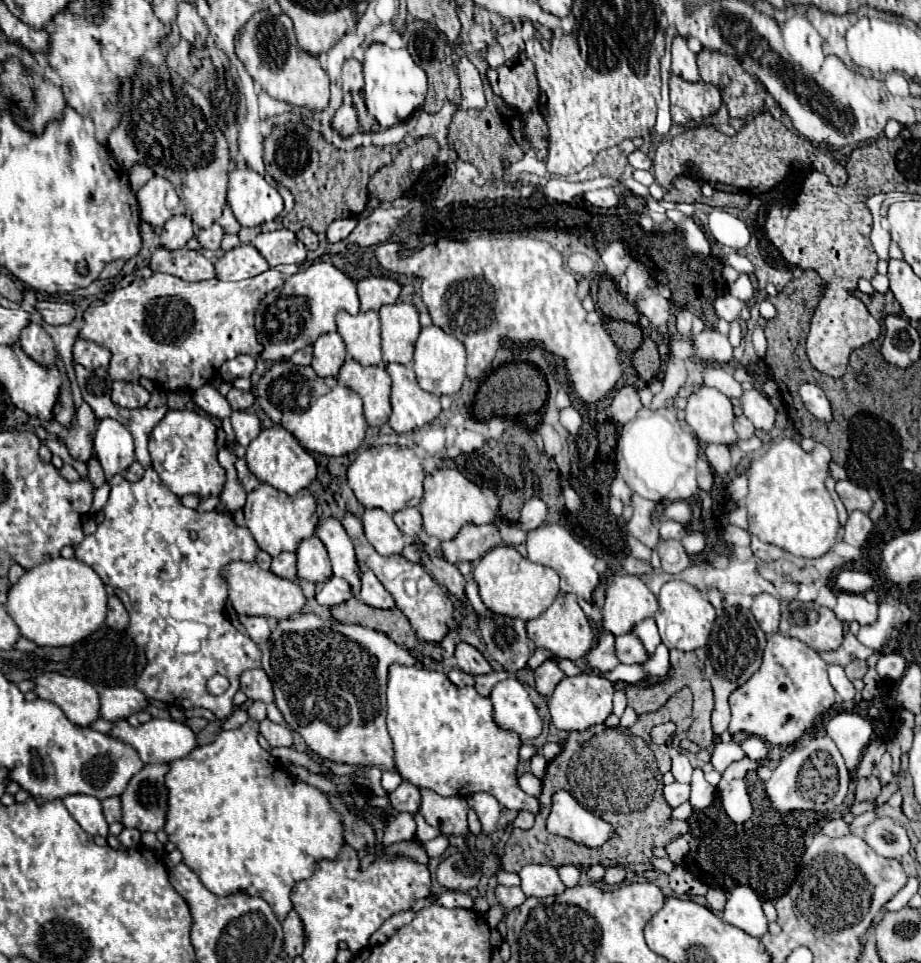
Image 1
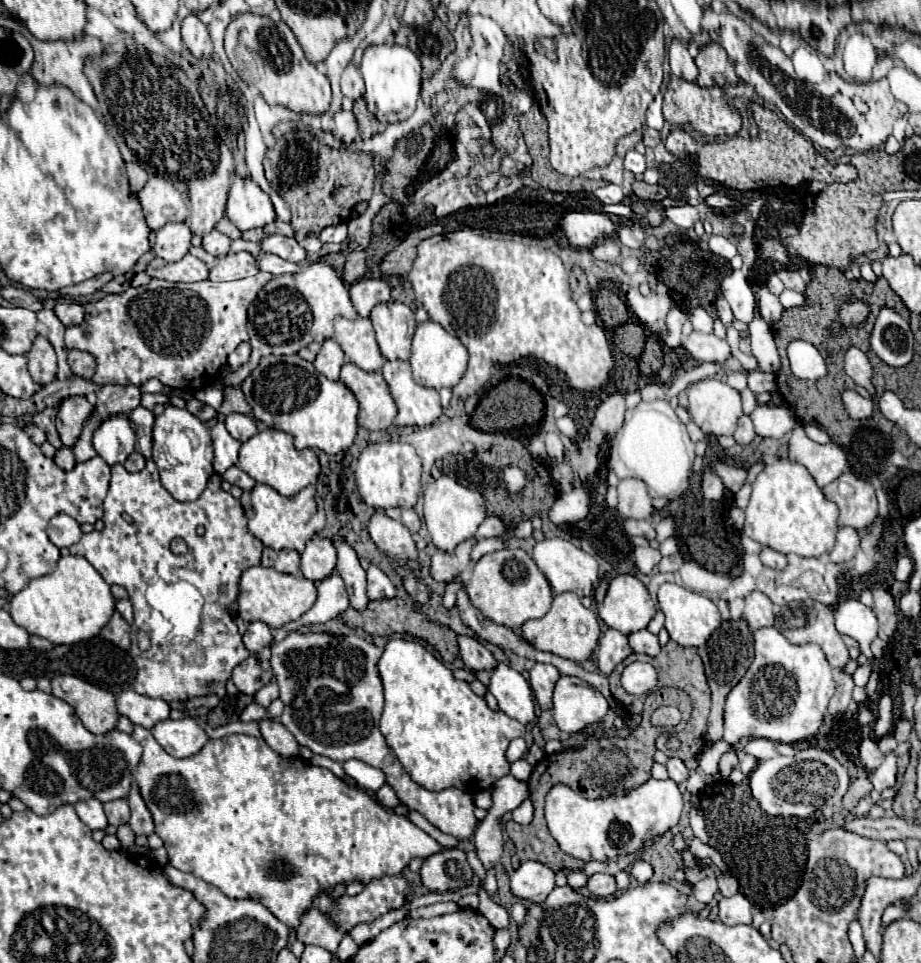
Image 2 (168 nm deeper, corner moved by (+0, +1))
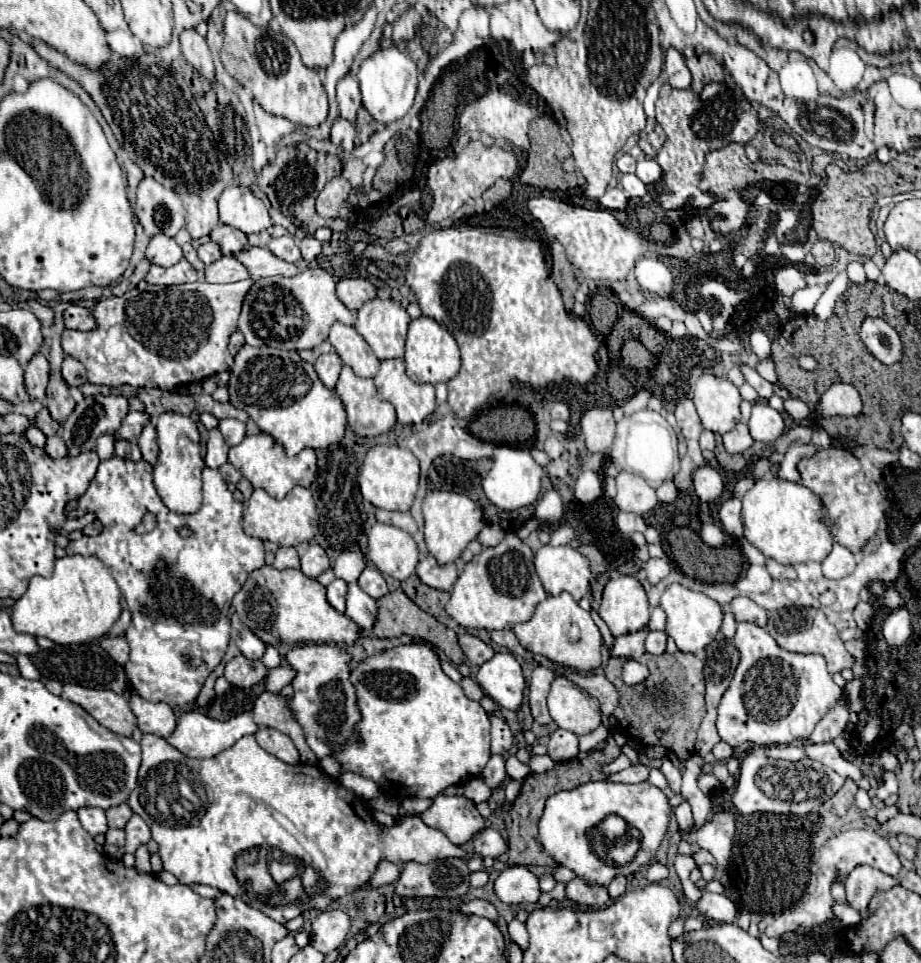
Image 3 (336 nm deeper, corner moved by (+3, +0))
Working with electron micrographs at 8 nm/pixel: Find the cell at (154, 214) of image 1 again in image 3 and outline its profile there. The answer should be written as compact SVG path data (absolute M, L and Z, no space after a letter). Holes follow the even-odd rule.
M145 177L137 187L135 215L149 237L157 233L167 233L175 237L185 221L183 205L177 193L165 189L153 177Z

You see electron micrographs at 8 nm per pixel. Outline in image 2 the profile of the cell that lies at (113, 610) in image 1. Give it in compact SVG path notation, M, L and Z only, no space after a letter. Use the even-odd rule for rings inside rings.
M114 612L112 620L102 628L100 636L122 650L130 650L130 624L118 612Z

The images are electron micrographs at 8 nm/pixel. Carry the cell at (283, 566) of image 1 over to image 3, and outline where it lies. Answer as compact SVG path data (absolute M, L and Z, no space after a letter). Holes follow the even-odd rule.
M279 547L275 555L275 569L299 569L299 553L293 547Z

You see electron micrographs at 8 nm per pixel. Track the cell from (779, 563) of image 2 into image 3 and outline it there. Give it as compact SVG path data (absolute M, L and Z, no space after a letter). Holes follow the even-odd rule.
M767 559L767 571L773 579L795 579L795 569L791 565L781 565L773 559Z

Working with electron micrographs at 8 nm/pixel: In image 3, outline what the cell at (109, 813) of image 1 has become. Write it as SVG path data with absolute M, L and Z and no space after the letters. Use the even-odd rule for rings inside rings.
M127 803L123 805L115 805L111 809L107 809L107 821L109 821L109 827L117 827L117 829L123 829L129 821L129 817L133 815L131 807Z

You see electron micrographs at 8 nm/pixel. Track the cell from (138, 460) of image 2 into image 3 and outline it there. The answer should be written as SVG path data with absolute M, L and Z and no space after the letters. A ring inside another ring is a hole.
M117 441L114 455L117 455L119 459L129 459L129 461L141 459L141 451L139 451L137 443L133 443L133 441Z

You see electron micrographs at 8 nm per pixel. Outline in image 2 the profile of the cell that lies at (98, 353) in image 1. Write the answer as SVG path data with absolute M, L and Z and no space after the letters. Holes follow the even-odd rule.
M70 350L68 354L68 364L72 368L72 374L84 378L84 380L90 380L94 376L94 358L88 354L88 352L80 352L80 350Z

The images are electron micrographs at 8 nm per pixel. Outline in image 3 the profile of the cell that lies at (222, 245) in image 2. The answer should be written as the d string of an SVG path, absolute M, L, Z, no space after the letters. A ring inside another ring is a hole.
M207 241L207 243L203 243L199 249L197 249L197 253L199 253L199 259L207 265L207 263L213 263L213 261L217 261L219 257L221 257L221 249L219 249L219 245L215 243L215 241Z

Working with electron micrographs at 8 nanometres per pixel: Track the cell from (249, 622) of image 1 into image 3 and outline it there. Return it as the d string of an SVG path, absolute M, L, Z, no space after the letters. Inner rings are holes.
M247 627L241 631L241 637L237 639L237 647L247 659L261 659L265 653L265 643L259 637L255 637L255 633L251 633L251 629Z

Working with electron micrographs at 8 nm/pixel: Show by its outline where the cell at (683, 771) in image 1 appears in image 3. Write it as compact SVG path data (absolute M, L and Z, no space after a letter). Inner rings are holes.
M663 759L663 765L661 765L661 771L663 771L663 775L667 777L667 781L669 781L669 787L677 793L679 791L679 787L681 787L681 771L671 763L671 759Z

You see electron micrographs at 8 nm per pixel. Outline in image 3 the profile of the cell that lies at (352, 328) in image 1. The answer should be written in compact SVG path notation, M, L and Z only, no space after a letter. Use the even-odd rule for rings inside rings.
M335 323L329 333L329 343L335 347L341 361L349 365L359 377L375 377L379 371L379 359L355 327Z

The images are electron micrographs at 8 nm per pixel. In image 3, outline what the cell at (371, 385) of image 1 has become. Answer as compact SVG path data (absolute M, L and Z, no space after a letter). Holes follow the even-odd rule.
M343 367L335 393L347 409L347 423L359 435L381 435L395 425L395 409L377 397L373 379L363 379L351 367Z

